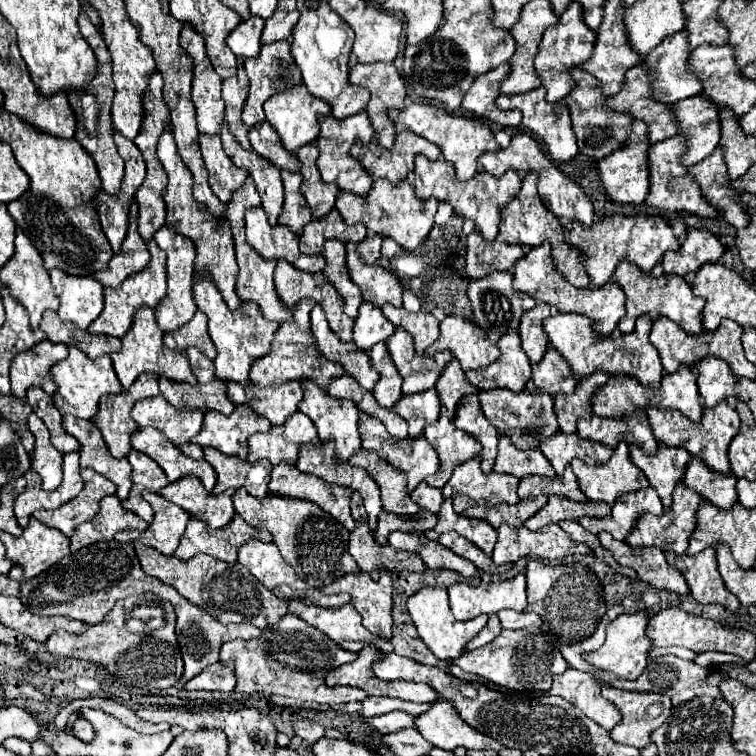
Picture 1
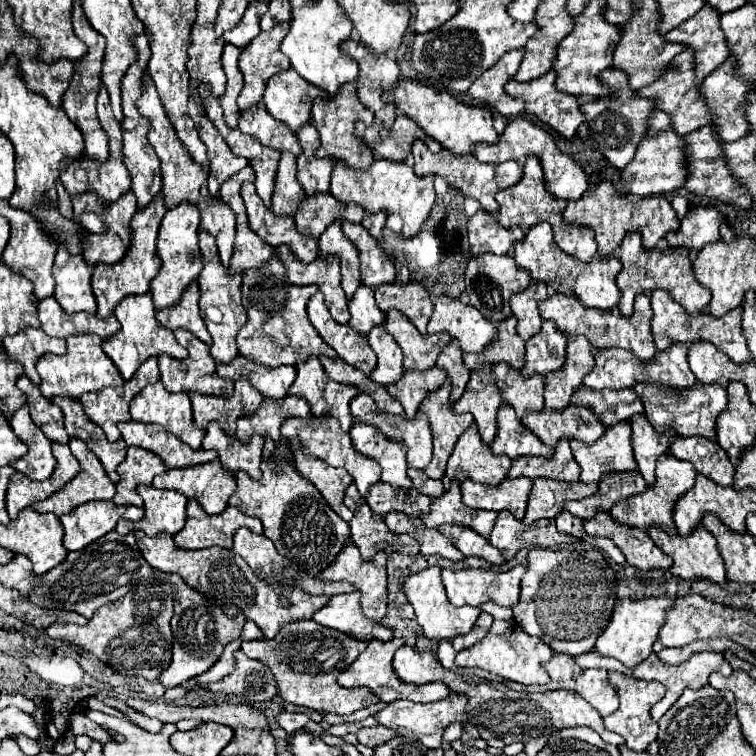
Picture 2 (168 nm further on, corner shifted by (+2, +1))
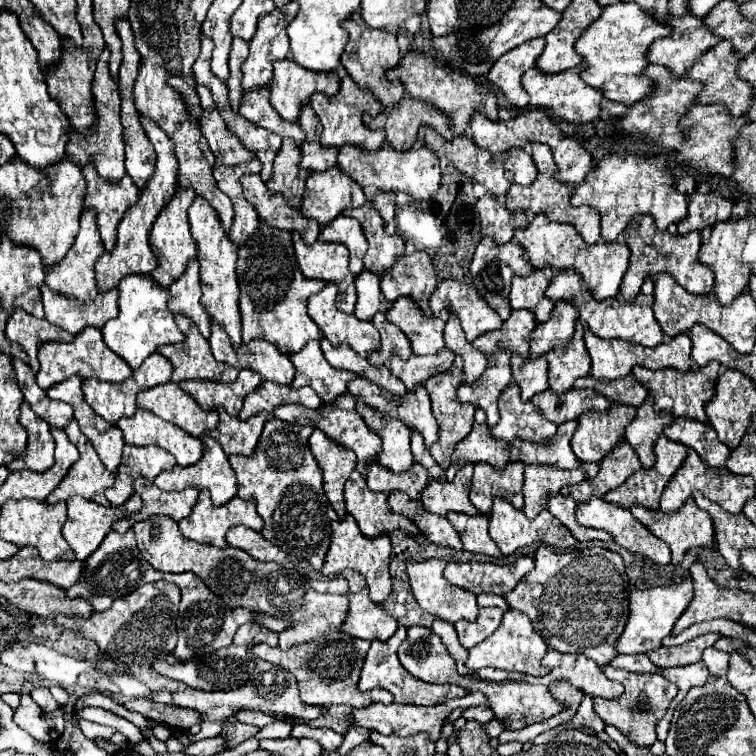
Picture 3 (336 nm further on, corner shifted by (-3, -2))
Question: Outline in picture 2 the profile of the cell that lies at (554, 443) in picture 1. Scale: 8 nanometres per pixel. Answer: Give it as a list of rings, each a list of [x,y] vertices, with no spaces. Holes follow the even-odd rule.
[[[567,407],[567,411],[561,411],[559,415],[543,409],[539,415],[527,415],[523,425],[549,447],[557,447],[563,437],[591,445],[605,433],[605,427],[585,407]]]

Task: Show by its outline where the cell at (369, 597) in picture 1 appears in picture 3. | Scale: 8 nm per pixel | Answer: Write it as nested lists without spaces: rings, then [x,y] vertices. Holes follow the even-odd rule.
[[[346,514],[342,520],[332,522],[332,542],[330,542],[330,548],[326,552],[324,566],[320,570],[324,576],[336,576],[346,568],[358,570],[368,582],[370,598],[376,600],[378,604],[382,604],[388,598],[388,594],[392,592],[392,580],[390,580],[390,574],[388,574],[388,562],[390,562],[390,538],[386,534],[380,534],[376,538],[366,538],[360,532],[356,520],[350,514]]]

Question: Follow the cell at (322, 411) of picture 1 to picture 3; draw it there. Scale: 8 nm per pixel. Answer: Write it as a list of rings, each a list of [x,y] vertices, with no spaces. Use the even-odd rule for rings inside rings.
[[[318,340],[308,342],[300,352],[288,354],[288,358],[296,368],[296,376],[290,386],[312,386],[320,394],[322,402],[336,400],[346,392],[346,384],[356,378],[356,374],[348,370],[336,370],[328,364]]]

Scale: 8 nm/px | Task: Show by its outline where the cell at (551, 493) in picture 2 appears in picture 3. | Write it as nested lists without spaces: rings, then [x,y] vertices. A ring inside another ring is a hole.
[[[582,462],[574,470],[564,470],[558,466],[526,466],[524,468],[524,514],[534,518],[540,510],[546,510],[546,498],[558,494],[566,484],[578,484],[586,478],[598,474],[598,464]]]

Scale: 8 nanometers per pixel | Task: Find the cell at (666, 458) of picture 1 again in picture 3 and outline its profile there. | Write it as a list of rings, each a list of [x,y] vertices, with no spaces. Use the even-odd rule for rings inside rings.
[[[648,396],[646,402],[638,406],[634,420],[628,424],[624,438],[628,438],[630,446],[636,450],[638,460],[644,466],[652,466],[652,442],[656,442],[656,434],[660,434],[668,426],[668,422],[672,422],[672,416],[664,412],[654,412],[654,400]]]

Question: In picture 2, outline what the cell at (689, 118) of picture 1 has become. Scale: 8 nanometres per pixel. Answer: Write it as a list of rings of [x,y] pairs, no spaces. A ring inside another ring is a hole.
[[[727,59],[721,63],[711,75],[705,77],[705,81],[699,85],[699,97],[707,103],[711,111],[711,125],[717,131],[719,141],[735,141],[743,135],[747,135],[747,123],[743,123],[743,99],[751,91],[747,81],[735,77],[735,61]]]

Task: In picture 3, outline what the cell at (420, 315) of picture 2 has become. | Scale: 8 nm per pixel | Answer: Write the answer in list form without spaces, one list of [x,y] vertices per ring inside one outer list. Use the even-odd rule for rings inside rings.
[[[426,252],[396,258],[394,266],[382,274],[382,294],[394,302],[400,296],[410,296],[426,314],[430,314],[428,296],[436,288],[438,276]]]

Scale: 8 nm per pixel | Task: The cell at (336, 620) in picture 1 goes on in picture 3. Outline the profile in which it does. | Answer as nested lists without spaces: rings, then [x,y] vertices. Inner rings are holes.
[[[368,588],[348,594],[350,598],[350,612],[348,622],[344,622],[344,632],[348,632],[354,638],[362,640],[388,640],[396,628],[398,622],[392,618],[382,606],[374,604],[368,596]]]

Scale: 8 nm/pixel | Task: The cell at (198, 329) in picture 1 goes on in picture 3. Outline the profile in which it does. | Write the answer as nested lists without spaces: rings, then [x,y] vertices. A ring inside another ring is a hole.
[[[190,260],[186,264],[186,270],[180,278],[176,278],[170,284],[170,300],[168,300],[168,308],[174,314],[186,314],[190,316],[204,338],[208,338],[210,334],[210,316],[206,314],[206,308],[200,304],[200,278],[198,278],[198,266],[194,260]]]

